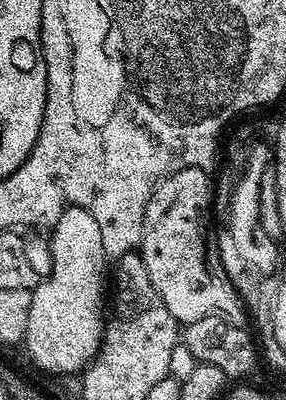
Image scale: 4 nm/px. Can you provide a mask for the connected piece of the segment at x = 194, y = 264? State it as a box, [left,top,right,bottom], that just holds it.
[140,168,248,326]

